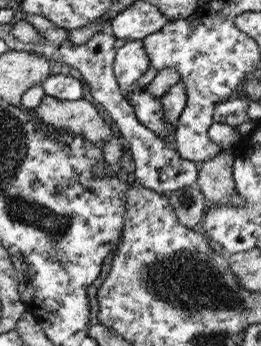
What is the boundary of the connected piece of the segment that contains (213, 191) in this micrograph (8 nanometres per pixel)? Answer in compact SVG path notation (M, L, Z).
M223 147L220 155L199 164L198 187L210 205L241 206L245 202L243 197L236 194L234 188L232 178L234 159L234 148Z

